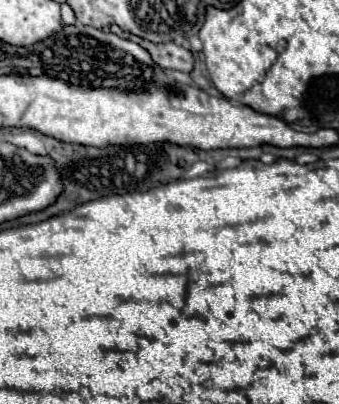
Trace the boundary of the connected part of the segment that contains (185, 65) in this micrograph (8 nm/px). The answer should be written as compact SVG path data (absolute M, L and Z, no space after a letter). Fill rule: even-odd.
M112 25L110 27L112 33L116 33L118 37L124 37L124 39L130 39L134 43L138 43L140 47L144 47L152 61L160 67L172 67L172 69L178 69L178 71L184 71L184 73L190 73L192 67L194 67L194 59L192 59L192 53L180 45L174 45L174 43L150 43L146 39L140 39L136 35L130 35L130 33L124 33L118 25Z

